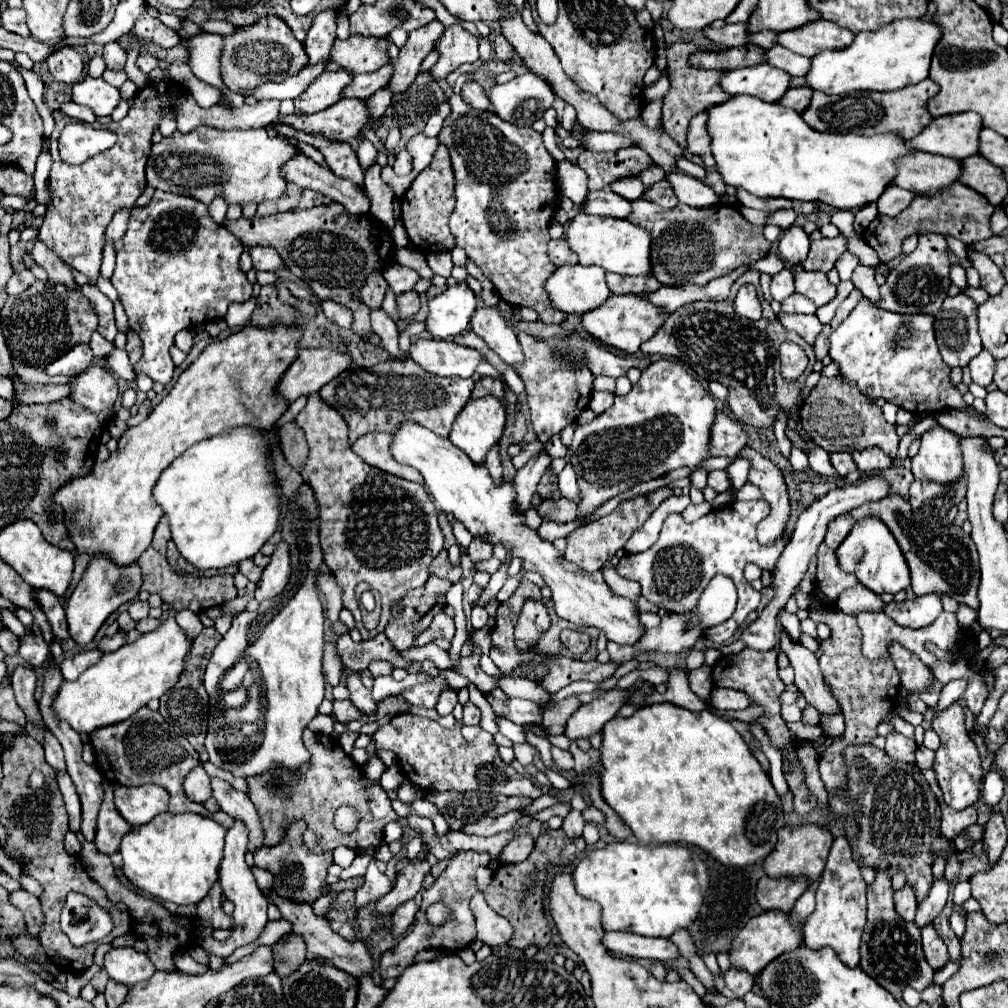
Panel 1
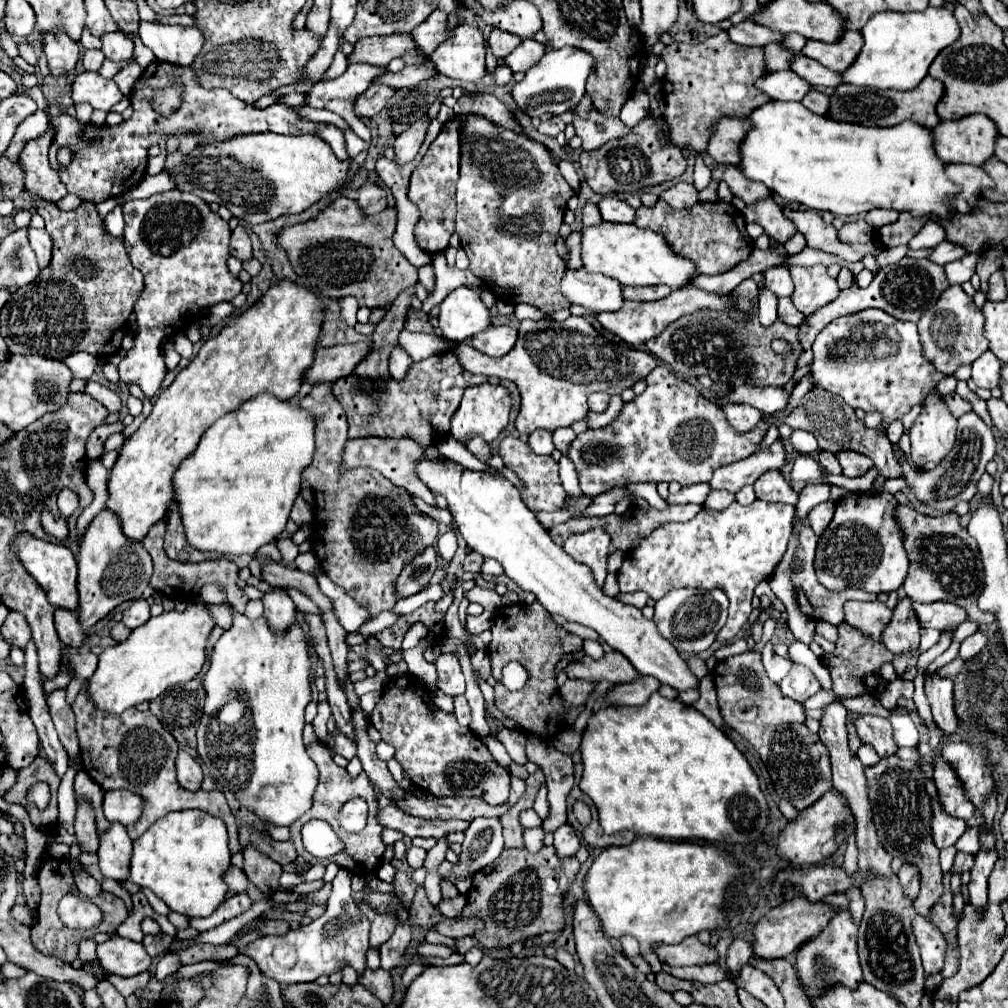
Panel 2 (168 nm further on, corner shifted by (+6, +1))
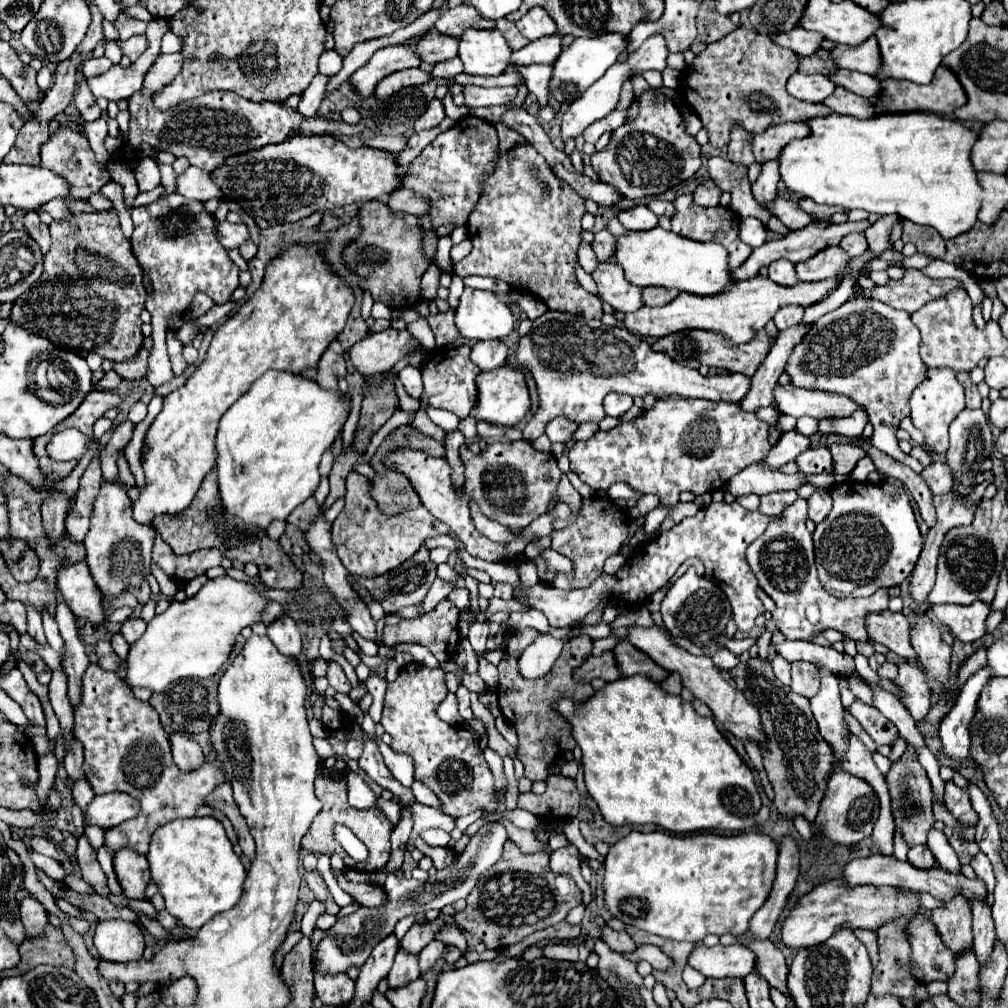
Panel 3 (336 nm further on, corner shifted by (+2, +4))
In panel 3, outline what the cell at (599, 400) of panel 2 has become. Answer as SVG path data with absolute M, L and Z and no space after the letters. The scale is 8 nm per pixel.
M608 394L606 398L604 398L604 410L606 410L606 414L608 416L622 416L622 414L626 414L630 408L632 408L632 404L634 404L634 400L632 400L632 396L622 396L622 394Z

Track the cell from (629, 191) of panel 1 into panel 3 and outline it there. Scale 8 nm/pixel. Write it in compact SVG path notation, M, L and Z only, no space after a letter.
M650 200L648 202L648 208L656 214L656 216L666 216L666 218L672 218L674 216L674 204L672 202L666 202L666 200Z

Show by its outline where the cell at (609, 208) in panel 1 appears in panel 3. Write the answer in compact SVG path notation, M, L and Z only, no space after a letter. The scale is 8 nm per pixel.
M634 206L632 210L618 212L618 220L634 232L644 232L652 230L658 226L658 216L648 208L648 206Z

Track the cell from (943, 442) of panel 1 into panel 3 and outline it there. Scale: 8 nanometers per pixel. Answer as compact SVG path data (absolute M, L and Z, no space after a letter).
M932 368L910 396L910 420L926 436L926 450L944 454L948 450L948 426L964 410L964 386L950 368Z

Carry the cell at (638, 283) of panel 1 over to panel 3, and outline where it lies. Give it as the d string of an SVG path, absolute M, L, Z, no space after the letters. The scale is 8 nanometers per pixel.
M646 286L646 288L642 288L642 296L644 296L646 306L666 306L678 294L680 292L676 292L676 290L668 290L668 288L660 288L660 286Z

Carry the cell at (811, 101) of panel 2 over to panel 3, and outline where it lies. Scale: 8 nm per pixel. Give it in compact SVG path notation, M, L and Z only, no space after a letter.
M840 86L836 88L836 92L832 96L828 96L824 100L824 104L828 108L832 108L836 114L846 114L846 116L854 116L854 118L874 118L876 116L876 110L872 108L872 100L856 96Z

